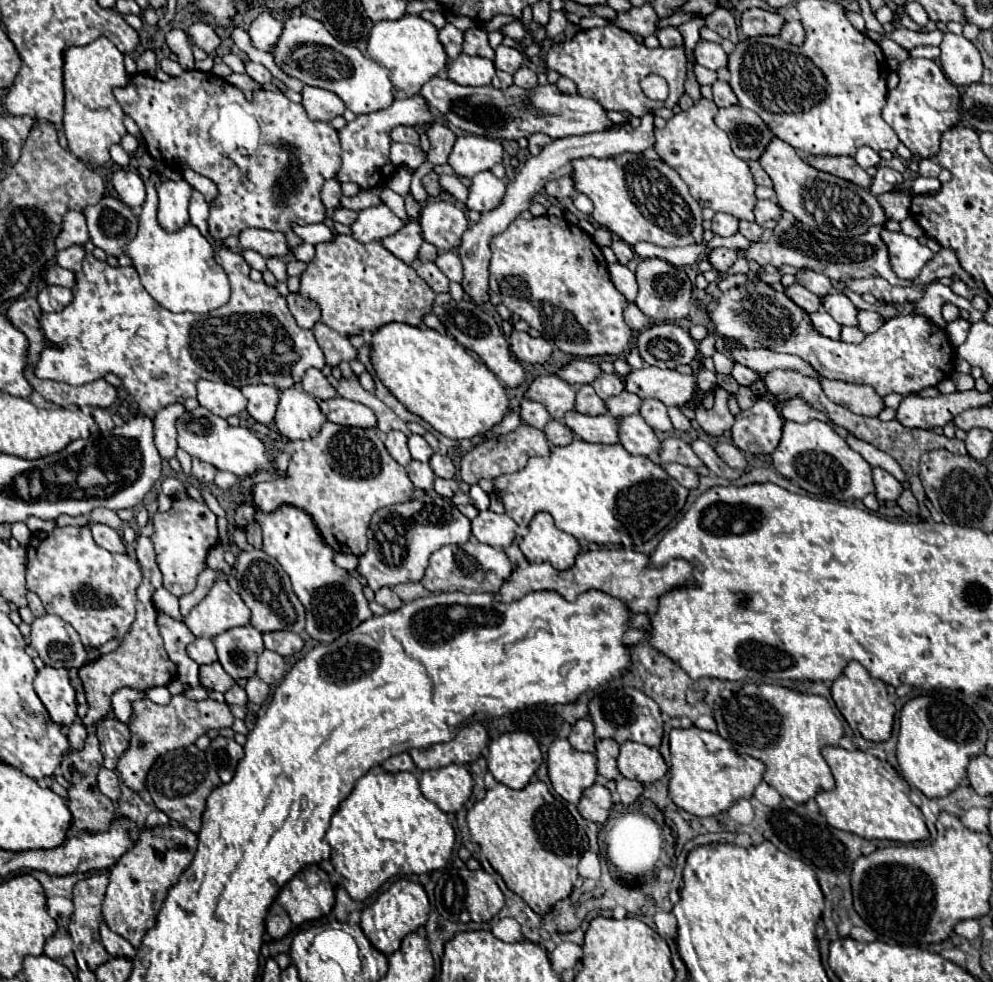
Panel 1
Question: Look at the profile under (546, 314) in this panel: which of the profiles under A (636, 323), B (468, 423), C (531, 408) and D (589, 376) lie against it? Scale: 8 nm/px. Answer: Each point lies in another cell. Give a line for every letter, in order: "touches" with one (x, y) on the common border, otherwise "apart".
A: touches (625, 319)
B: apart
C: apart
D: touches (584, 358)

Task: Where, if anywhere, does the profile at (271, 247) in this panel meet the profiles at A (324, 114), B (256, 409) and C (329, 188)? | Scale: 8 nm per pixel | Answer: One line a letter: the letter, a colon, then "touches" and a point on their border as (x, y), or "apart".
A: apart
B: apart
C: apart

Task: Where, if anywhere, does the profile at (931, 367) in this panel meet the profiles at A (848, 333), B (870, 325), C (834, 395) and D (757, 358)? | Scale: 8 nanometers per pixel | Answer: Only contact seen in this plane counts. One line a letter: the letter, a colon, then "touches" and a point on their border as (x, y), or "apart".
A: touches (852, 342)
B: touches (877, 329)
C: touches (856, 383)
D: touches (778, 352)

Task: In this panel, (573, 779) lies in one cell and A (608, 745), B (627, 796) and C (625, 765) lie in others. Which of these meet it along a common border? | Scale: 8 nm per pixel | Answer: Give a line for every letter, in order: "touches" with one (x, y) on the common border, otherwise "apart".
A: touches (596, 763)
B: apart
C: apart

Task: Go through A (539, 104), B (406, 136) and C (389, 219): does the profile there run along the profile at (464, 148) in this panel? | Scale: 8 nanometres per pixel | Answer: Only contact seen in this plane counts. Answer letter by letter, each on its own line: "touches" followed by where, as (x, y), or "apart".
A: touches (483, 137)
B: apart
C: apart

